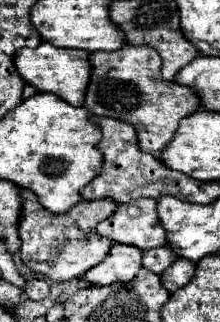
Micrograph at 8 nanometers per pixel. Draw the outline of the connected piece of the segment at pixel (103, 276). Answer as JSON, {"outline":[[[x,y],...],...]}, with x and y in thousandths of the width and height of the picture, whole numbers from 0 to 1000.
{"outline":[[[518,758],[491,795],[427,826],[373,863],[409,882],[509,882],[509,876],[591,876],[609,851],[645,832],[645,776],[582,758]]]}

